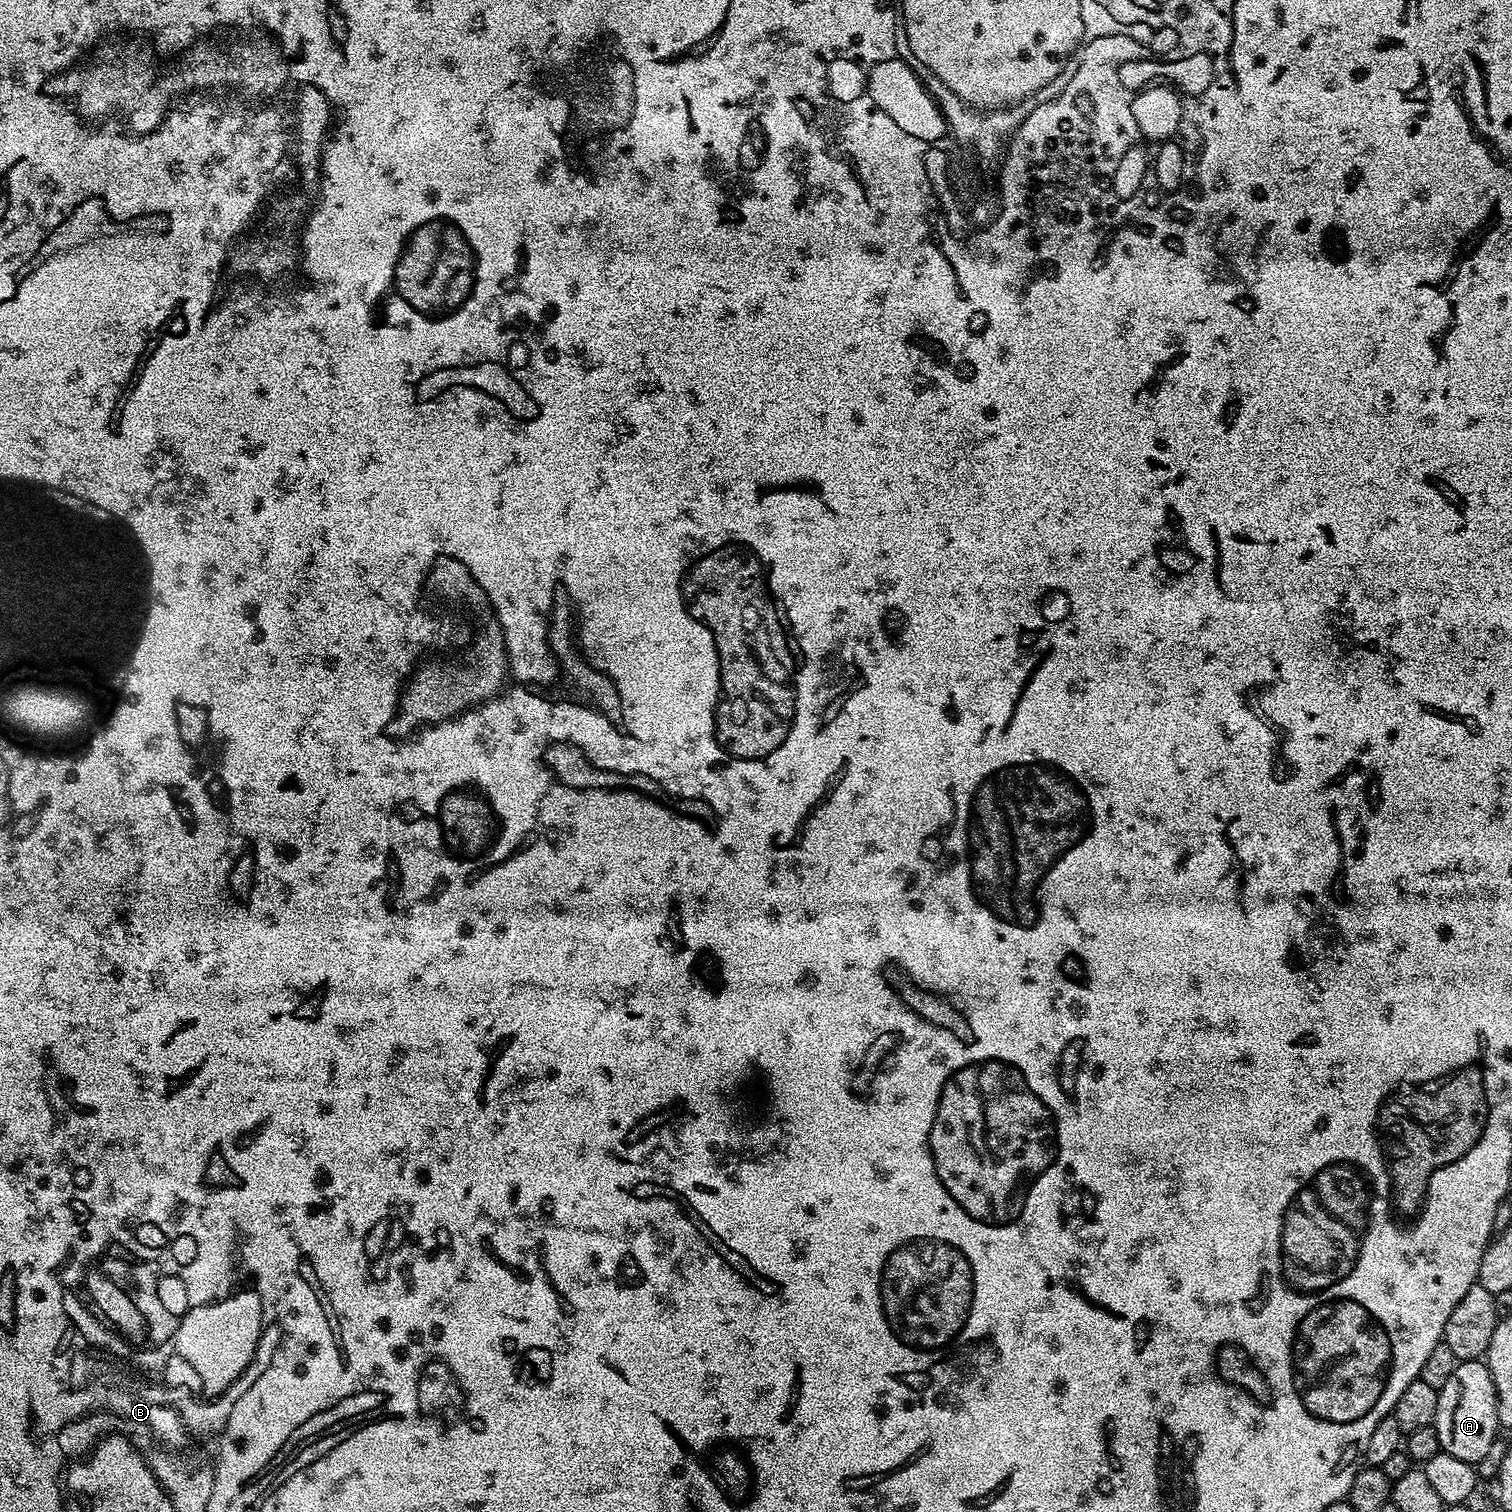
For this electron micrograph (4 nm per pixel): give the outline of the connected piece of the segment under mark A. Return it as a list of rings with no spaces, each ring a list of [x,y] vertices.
[[[1483,1359],[1459,1361],[1453,1376],[1438,1391],[1440,1397],[1434,1427],[1440,1447],[1454,1454],[1454,1458],[1462,1458],[1462,1462],[1475,1466],[1496,1444],[1496,1432],[1501,1431],[1494,1378],[1490,1378],[1487,1363]]]

